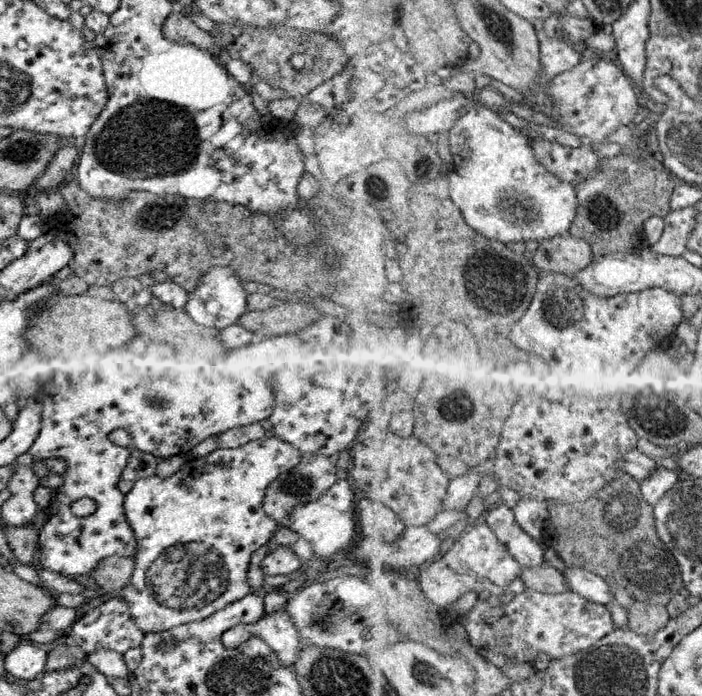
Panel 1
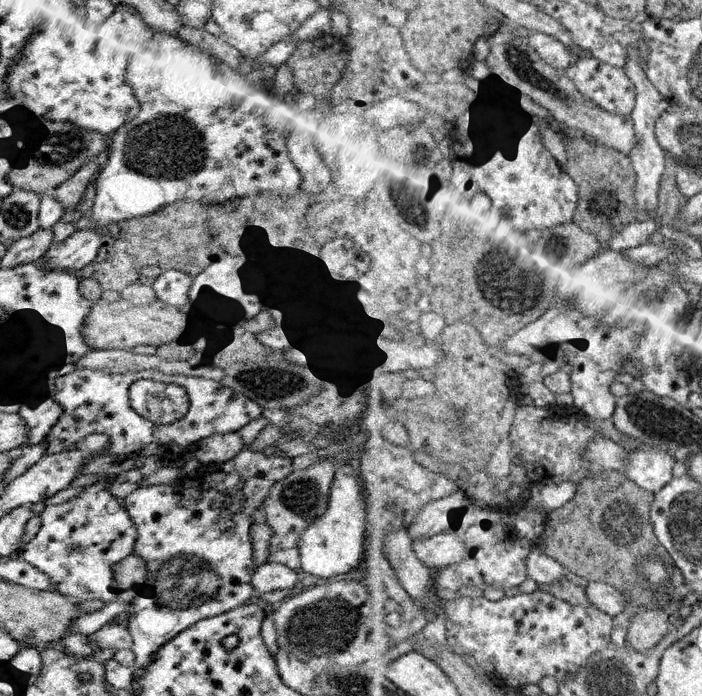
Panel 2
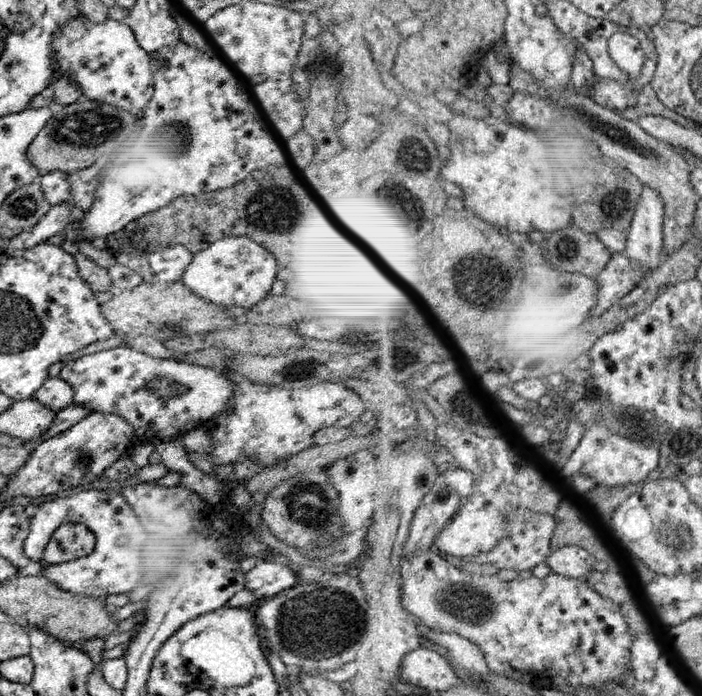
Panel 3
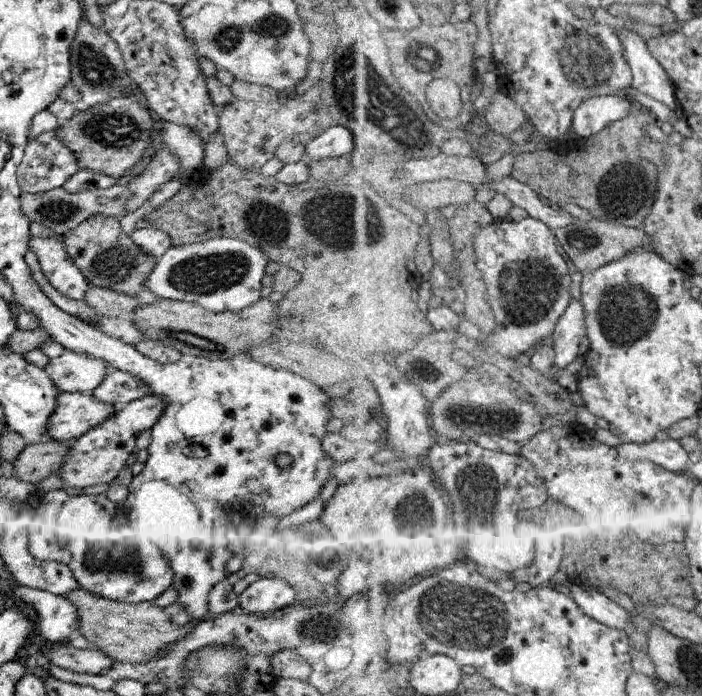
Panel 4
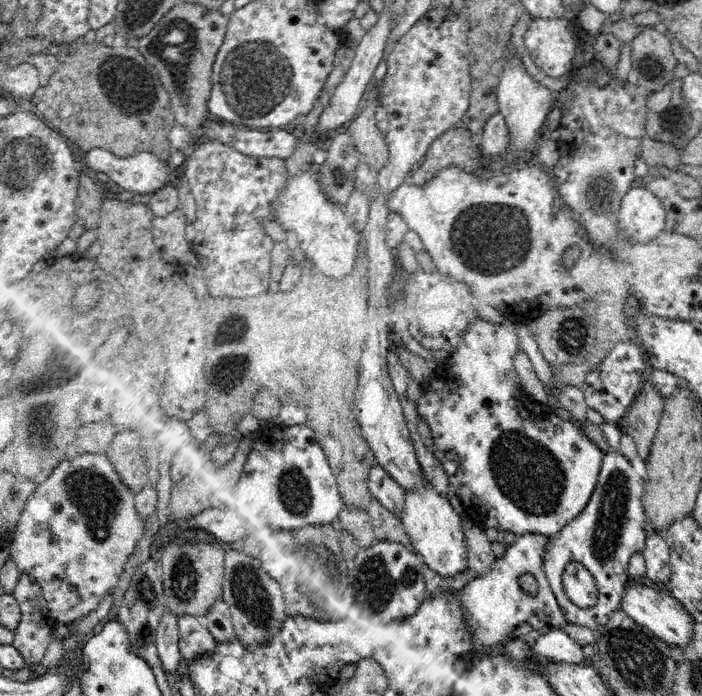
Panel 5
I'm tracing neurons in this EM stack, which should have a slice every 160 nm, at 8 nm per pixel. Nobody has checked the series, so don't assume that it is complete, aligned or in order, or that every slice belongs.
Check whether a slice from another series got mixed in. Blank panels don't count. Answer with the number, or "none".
none

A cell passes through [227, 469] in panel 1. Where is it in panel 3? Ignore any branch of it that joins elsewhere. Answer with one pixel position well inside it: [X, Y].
[205, 577]

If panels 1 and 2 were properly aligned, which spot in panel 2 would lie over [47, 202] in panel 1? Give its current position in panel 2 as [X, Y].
[63, 206]

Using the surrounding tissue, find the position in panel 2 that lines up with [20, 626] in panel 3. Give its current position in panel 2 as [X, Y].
[25, 632]

